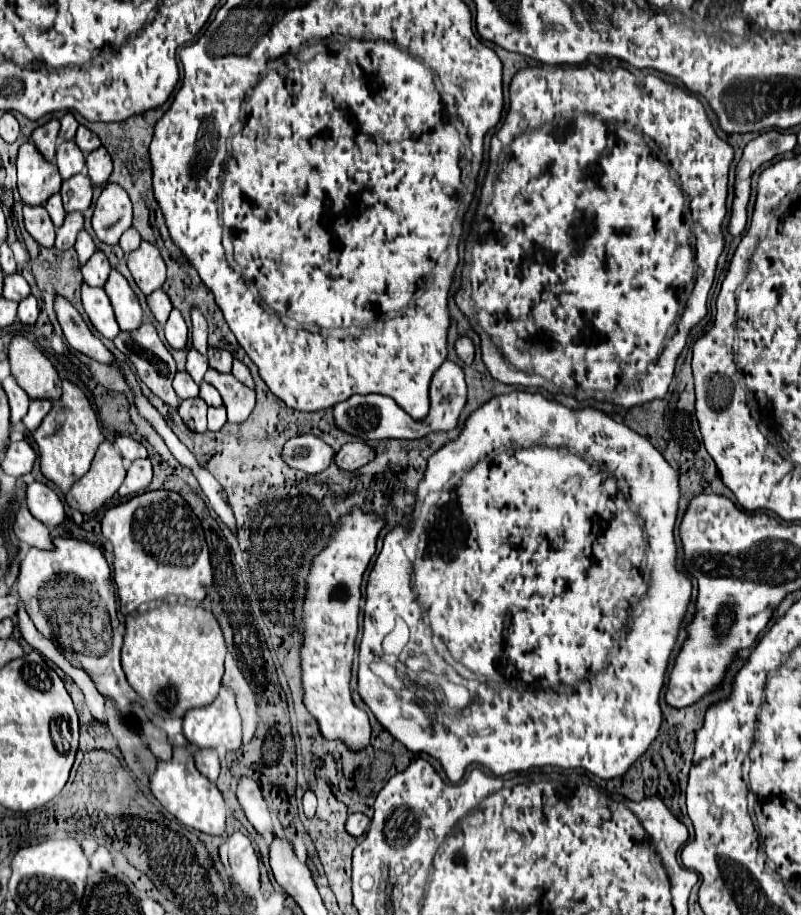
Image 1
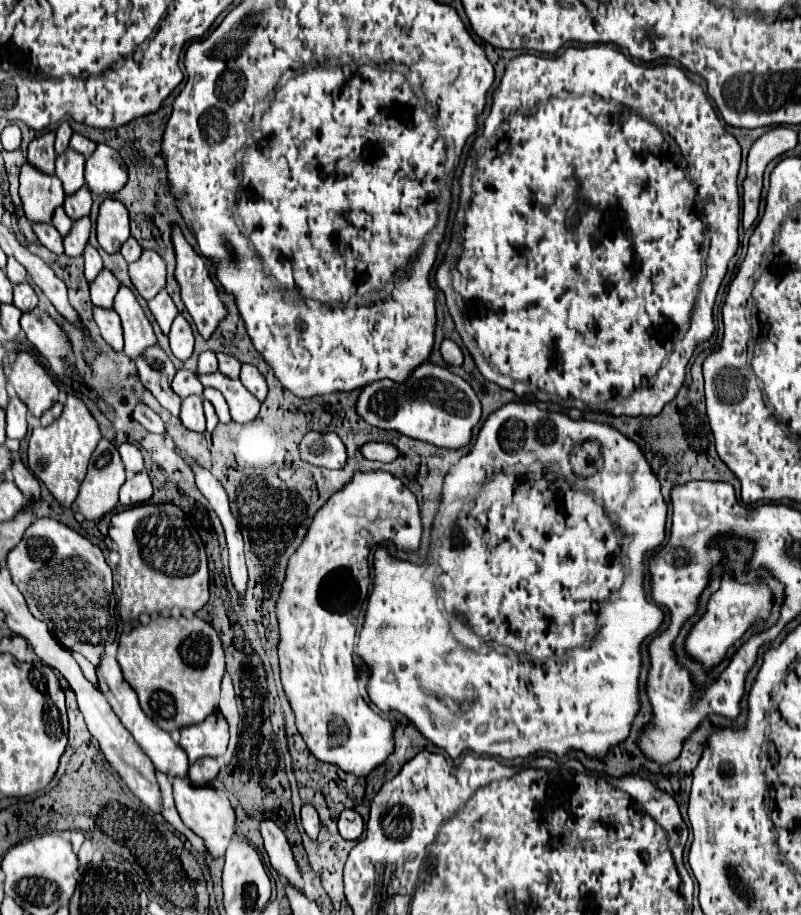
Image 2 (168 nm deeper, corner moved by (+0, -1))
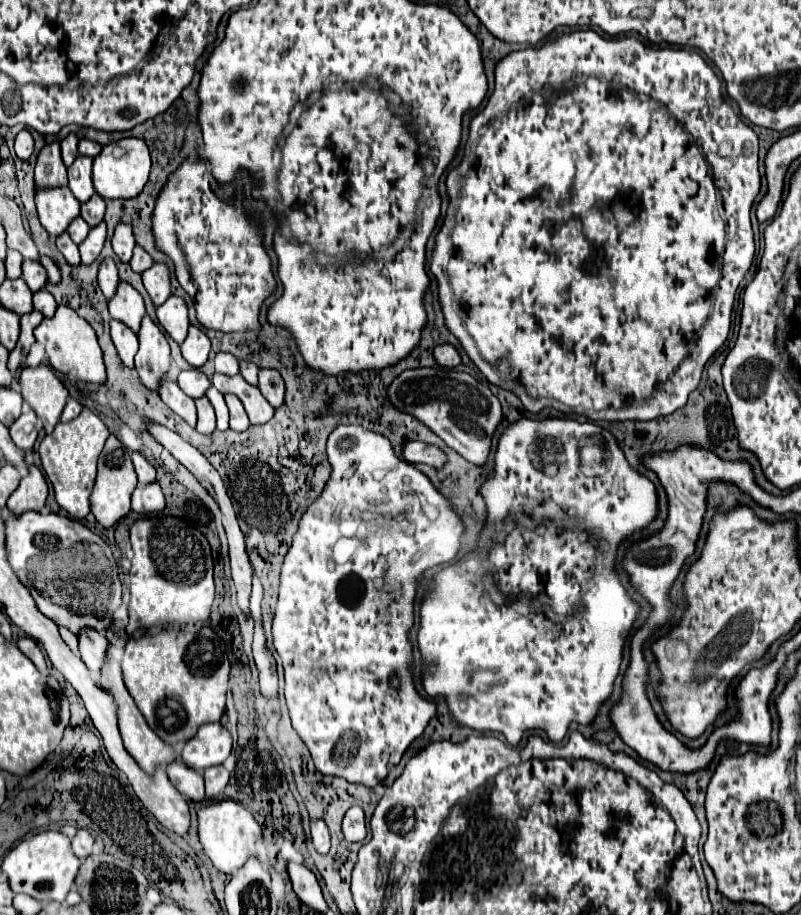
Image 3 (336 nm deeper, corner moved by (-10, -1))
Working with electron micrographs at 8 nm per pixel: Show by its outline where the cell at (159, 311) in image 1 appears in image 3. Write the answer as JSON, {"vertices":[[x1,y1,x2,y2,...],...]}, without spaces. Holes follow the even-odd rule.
{"vertices":[[177,296,167,298,167,302,157,308,157,320,177,344,183,344,187,336,187,328,189,328,187,306,183,298,177,298]]}

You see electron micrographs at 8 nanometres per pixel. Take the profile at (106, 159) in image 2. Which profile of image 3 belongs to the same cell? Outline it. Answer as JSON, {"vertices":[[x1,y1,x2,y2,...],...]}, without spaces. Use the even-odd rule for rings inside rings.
{"vertices":[[123,138,119,142,111,142,111,144,103,146,99,156,93,158,93,186,95,186,95,192,105,200,133,198,147,184,149,170,151,170,151,156,149,156,147,144,141,138]]}

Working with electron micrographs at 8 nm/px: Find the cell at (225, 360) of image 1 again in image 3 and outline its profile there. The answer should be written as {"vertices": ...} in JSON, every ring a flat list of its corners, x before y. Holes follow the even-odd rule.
{"vertices":[[241,362,241,376,249,382,249,384,257,384,257,372,259,372,259,366,253,364,253,362]]}

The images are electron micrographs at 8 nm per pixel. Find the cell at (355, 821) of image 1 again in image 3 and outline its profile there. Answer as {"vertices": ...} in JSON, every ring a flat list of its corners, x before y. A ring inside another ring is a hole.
{"vertices":[[349,808,343,818,343,836,347,842,363,842,367,836,365,814,361,808]]}

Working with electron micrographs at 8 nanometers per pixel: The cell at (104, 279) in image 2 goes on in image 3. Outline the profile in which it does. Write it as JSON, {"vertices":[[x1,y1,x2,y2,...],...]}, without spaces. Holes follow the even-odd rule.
{"vertices":[[121,282,115,294,115,300,109,300,111,318,127,324,135,334,139,332,141,320,145,316,145,304,141,294,127,282]]}

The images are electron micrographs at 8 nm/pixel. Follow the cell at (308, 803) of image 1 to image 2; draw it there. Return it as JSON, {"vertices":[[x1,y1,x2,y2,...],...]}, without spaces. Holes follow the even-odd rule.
{"vertices":[[303,804,301,822,303,822,303,828,305,828,307,836,317,838,317,834,319,834,319,816,317,816,317,810,311,804]]}

